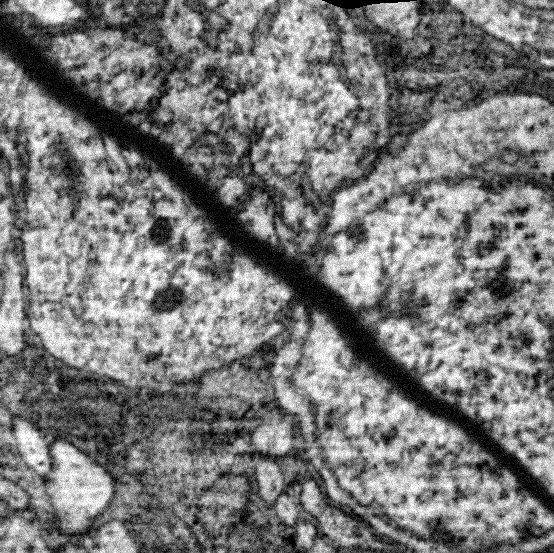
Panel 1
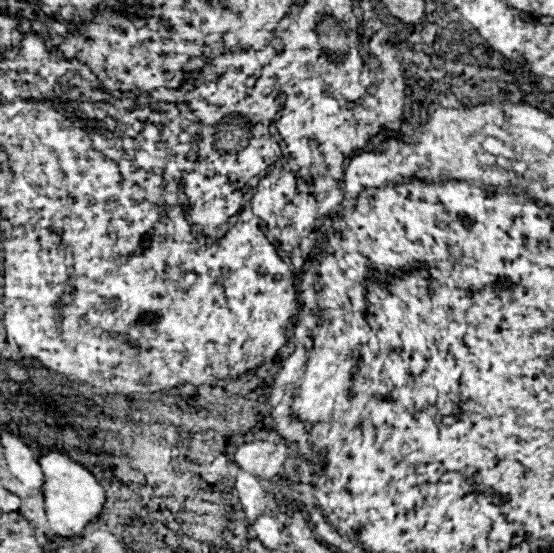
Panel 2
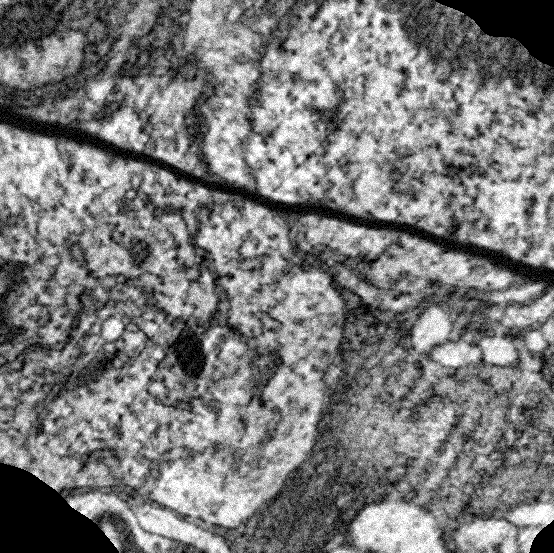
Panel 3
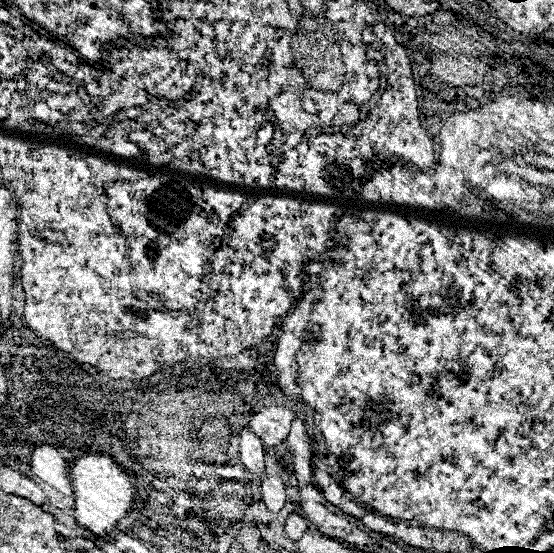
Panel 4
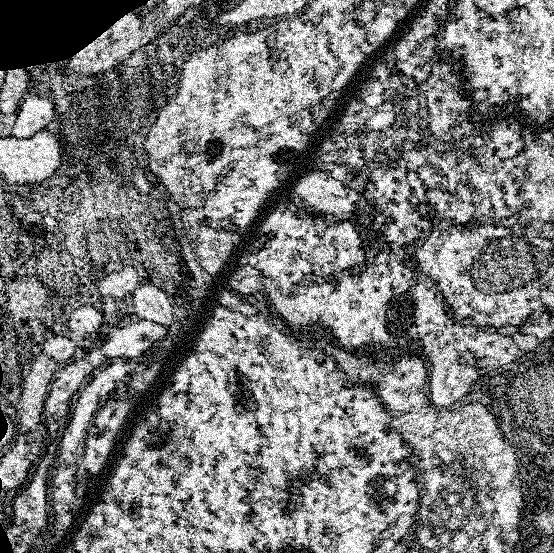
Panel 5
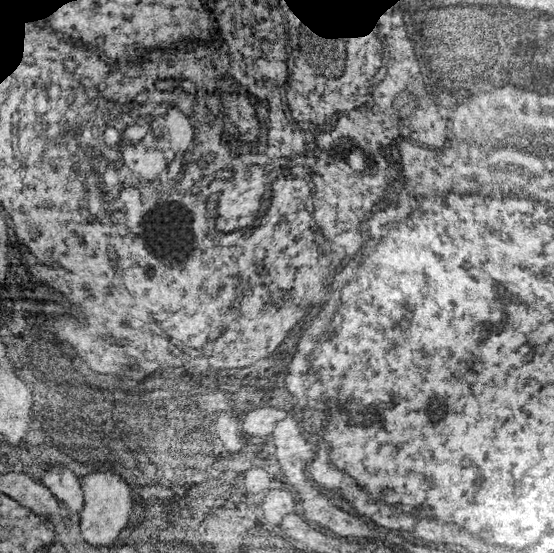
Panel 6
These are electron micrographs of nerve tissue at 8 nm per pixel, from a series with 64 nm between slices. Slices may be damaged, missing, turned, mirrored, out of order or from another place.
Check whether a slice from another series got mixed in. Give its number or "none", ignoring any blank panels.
none

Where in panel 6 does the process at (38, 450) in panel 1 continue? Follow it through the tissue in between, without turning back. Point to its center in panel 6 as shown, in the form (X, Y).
(65, 485)

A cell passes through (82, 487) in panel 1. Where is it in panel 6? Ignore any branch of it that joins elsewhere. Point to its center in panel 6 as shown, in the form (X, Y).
(108, 502)

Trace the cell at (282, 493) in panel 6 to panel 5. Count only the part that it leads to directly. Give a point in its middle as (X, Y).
(63, 349)

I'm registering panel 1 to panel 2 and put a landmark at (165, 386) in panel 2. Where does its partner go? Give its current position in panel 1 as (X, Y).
(183, 369)

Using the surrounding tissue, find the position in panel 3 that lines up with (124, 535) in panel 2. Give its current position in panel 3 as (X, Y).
(469, 514)

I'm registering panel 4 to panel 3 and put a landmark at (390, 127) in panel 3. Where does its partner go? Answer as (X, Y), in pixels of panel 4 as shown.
(481, 288)

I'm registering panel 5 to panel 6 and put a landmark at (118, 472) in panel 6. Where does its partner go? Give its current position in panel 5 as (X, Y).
(59, 170)

